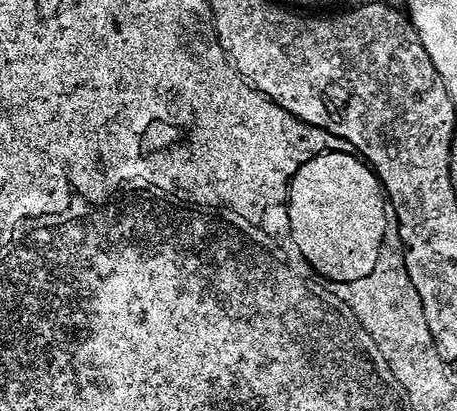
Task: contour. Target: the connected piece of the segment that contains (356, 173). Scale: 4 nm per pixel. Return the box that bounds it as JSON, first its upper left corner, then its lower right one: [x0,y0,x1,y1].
[283,133,399,289]

